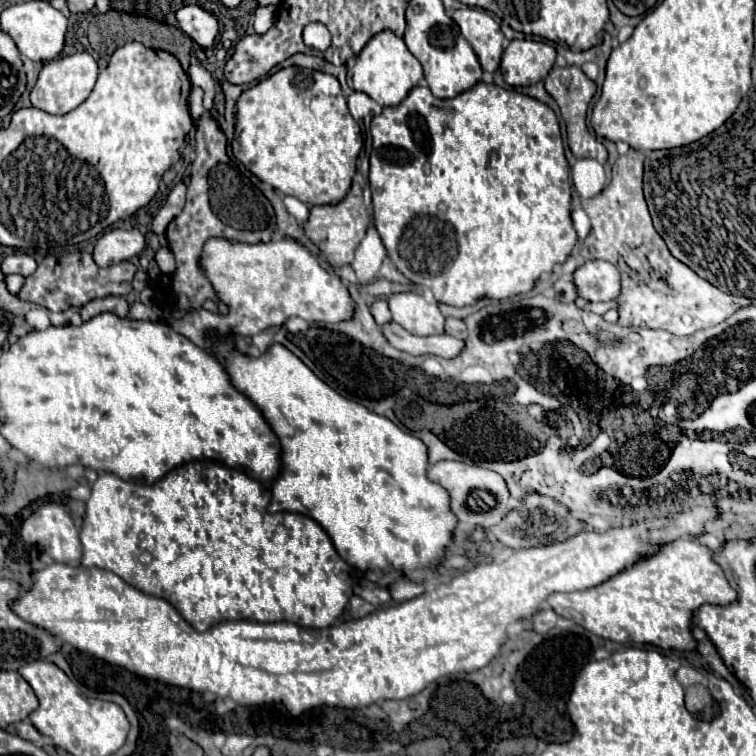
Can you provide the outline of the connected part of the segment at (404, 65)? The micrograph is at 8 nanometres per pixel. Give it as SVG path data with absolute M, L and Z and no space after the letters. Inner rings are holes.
M380 31L366 43L356 59L356 65L352 67L352 89L370 95L382 107L392 107L398 105L408 95L408 91L420 83L422 77L422 65L408 51L404 41L392 31Z

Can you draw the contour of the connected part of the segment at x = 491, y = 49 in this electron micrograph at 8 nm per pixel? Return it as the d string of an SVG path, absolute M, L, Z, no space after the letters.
M462 7L452 13L452 19L458 23L464 39L472 45L482 69L494 73L500 67L504 53L504 33L494 17L484 9Z

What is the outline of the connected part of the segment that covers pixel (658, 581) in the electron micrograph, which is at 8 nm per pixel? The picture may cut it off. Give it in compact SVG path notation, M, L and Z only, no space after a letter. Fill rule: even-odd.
M676 539L672 543L666 543L662 549L658 549L654 555L644 557L636 561L632 567L626 567L624 571L616 573L612 579L574 593L556 593L546 599L546 605L556 611L556 615L564 619L572 619L580 627L616 641L616 643L652 643L660 649L694 649L696 641L690 633L692 625L692 613L704 603L716 603L716 605L728 605L736 599L736 591L728 585L722 567L712 559L712 551L696 541L690 539Z

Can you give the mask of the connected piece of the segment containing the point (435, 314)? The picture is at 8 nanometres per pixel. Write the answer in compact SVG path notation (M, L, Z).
M396 293L388 297L392 319L414 335L444 333L444 315L436 303L426 301L420 293Z

